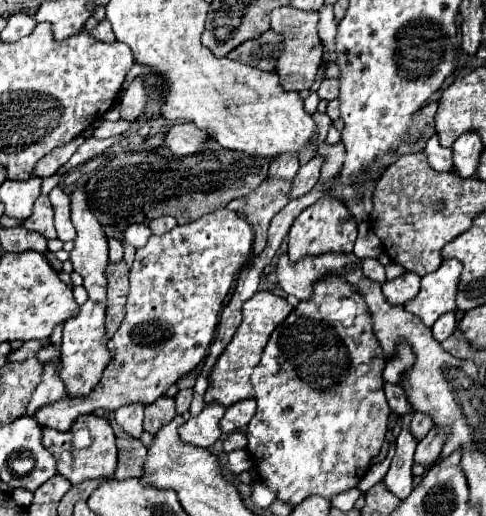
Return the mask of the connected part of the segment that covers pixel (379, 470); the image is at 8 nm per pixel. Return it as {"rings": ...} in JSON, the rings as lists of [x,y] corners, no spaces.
{"rings":[[[391,444],[386,459],[384,459],[384,461],[380,463],[373,464],[370,466],[370,469],[368,469],[366,475],[364,475],[364,477],[360,480],[360,483],[357,486],[357,488],[361,492],[366,493],[376,483],[382,481],[387,470],[390,467],[395,452],[396,452],[396,446],[395,444]]]}

